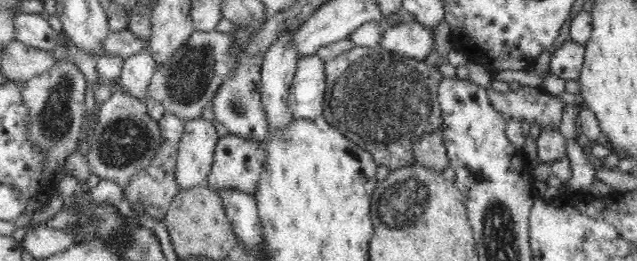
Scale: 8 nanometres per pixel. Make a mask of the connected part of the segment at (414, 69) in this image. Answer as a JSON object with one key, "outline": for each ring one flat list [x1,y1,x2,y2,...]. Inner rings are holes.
{"outline":[[355,45,350,51,325,61,324,65,326,91,322,104,322,117,361,149,368,150,377,166,386,166,390,172,400,167,415,166,414,143,418,143,425,133,444,129,440,102,437,98,439,81,443,77,436,66,378,45,370,48]]}

